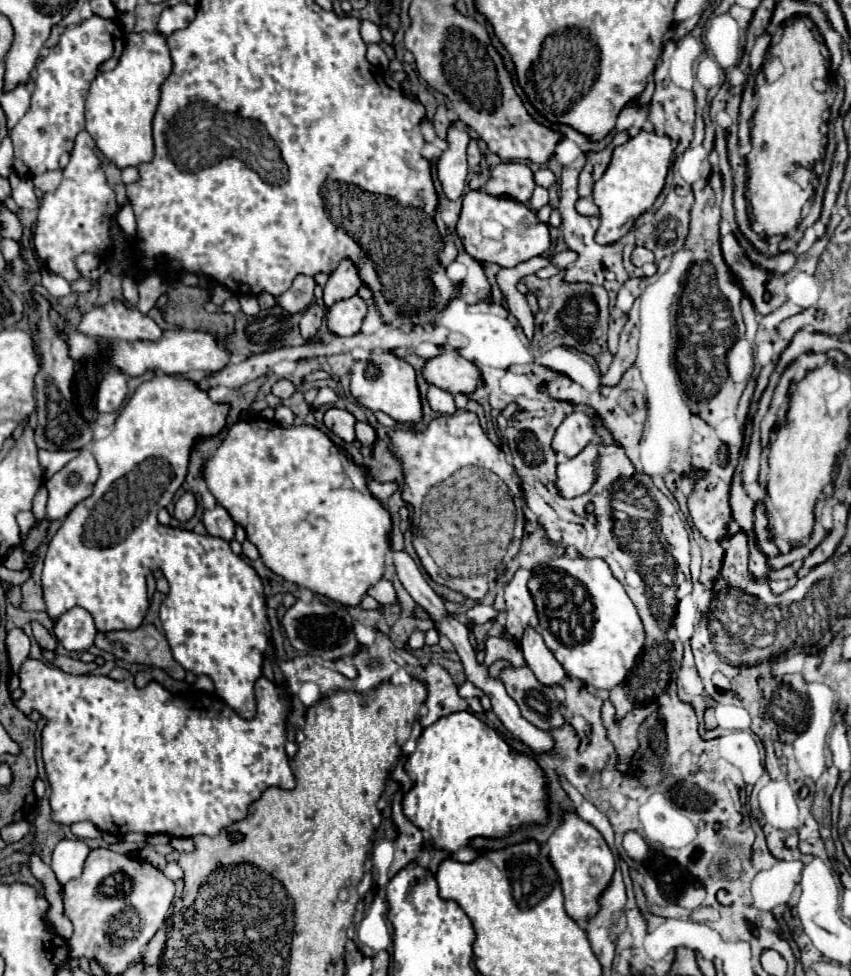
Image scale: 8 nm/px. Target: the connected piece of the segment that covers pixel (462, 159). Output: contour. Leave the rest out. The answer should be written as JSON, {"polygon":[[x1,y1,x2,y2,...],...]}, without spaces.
{"polygon":[[451,126,447,138,449,138,447,140,449,148,441,154,437,162,437,176,443,186,445,196,449,200,459,200,463,196,465,178,469,174,469,164,467,164,469,134]]}

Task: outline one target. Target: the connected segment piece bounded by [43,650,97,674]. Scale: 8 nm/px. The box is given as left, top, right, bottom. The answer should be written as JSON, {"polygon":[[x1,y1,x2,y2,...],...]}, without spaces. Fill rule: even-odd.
{"polygon":[[43,650,43,656,45,656,45,660,49,660,53,666,61,668,61,670,67,672,67,674,89,674,89,672,93,672,93,670,97,668,95,662,85,664,85,662,81,662,81,660,75,660,75,658,69,658,69,656,59,656,59,654,49,654,49,652,45,652,45,650]]}

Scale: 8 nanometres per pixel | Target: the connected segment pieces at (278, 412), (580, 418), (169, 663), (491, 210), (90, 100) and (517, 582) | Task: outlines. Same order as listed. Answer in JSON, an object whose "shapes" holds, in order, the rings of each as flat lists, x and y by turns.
{"shapes":[[[287,406,275,408,275,422,277,422,277,424,281,424,281,426,291,426,293,420,295,420,295,416,293,416,293,412,291,412]],[[581,410,571,412,555,432,553,450,563,452,569,458,577,456,595,436,595,428,597,428,597,420,593,416]],[[151,624,139,626,131,632,97,632,95,646,111,652,119,660,161,668,177,680,184,679,186,675,186,671,173,658,167,638]],[[471,190,463,196,463,210,457,222,457,234,469,256,479,262,495,262,503,268,513,268,519,262,541,256,551,246,549,226,537,218,537,212,527,204,507,196,491,196,483,190]],[[131,32,125,36,125,48,115,70,103,72,91,82,85,102,87,132,117,168,139,166,151,160,151,124,159,104,159,88,171,71,171,52,161,32]],[[517,570,513,580,505,586,505,602,507,602,505,632,511,634,513,640,521,640,527,626,529,628,539,626,535,600,531,600,527,580,531,580,531,570]]]}

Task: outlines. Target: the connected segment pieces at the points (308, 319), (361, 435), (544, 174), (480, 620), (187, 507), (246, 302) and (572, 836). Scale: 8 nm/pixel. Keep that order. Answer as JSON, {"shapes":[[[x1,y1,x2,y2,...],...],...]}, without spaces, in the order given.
{"shapes":[[[313,304,313,306,309,306,303,312,303,318,301,318,301,336,303,336,305,342,313,340,319,334,319,326,323,322,323,316,325,316,325,310,319,304]],[[355,422,355,432,357,432,357,438,361,440,361,444,363,446,369,446,369,444,373,444,373,440,375,440,375,430,369,426,369,422]],[[541,168,541,170,537,170,535,172,535,182,539,184,539,186,543,186,543,188,549,188,551,184,555,184,555,174,549,170,549,168]],[[477,604,475,608,467,610,467,614,459,616,459,620,461,620,461,622,471,620,471,622,475,622,475,624,485,624,487,620,491,620,491,618,495,618,495,616,497,616,497,610,493,610,491,606,485,606,485,604]],[[183,494,177,502,175,502,175,518,179,520,179,522,187,522,187,520,191,520,193,518,193,514,195,514,195,496,193,494]],[[253,294,241,296,239,302,241,302,241,310,243,310,247,316,255,316,255,314,259,312,259,304,257,304,257,298,255,298]],[[567,814,565,822,553,832,547,840,549,860,559,876,563,896,565,896,565,910,575,922,589,922,595,914,599,914,599,898,609,888,615,872,615,858,603,840,603,836,577,814]]]}

